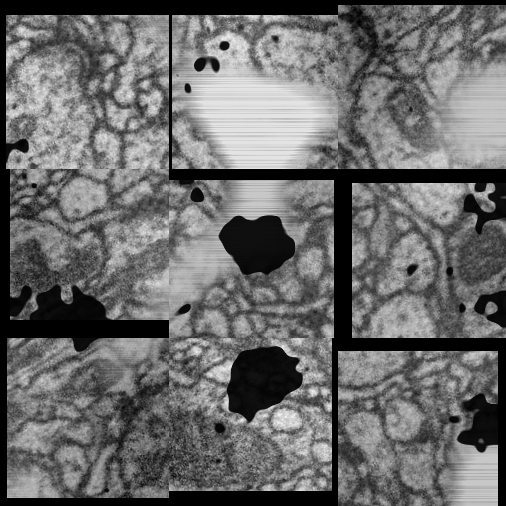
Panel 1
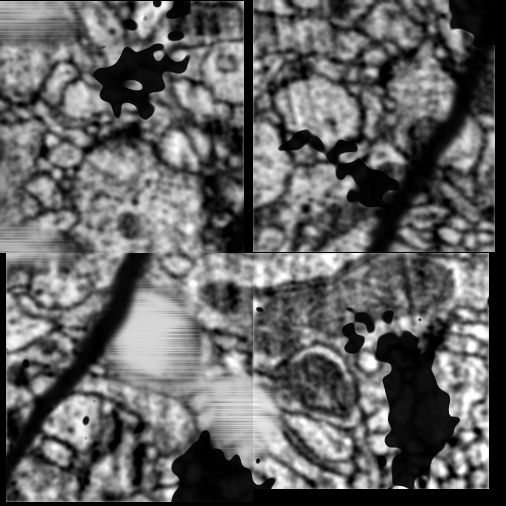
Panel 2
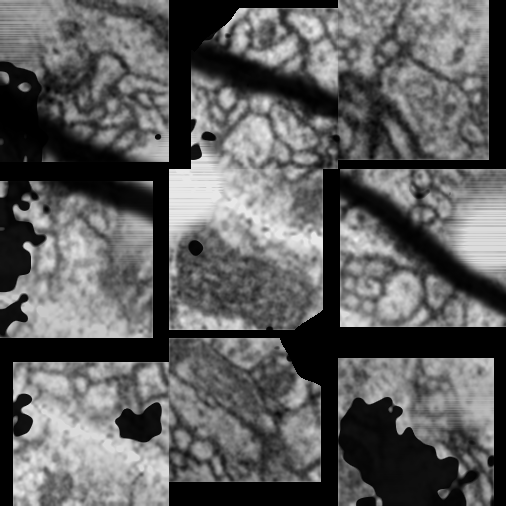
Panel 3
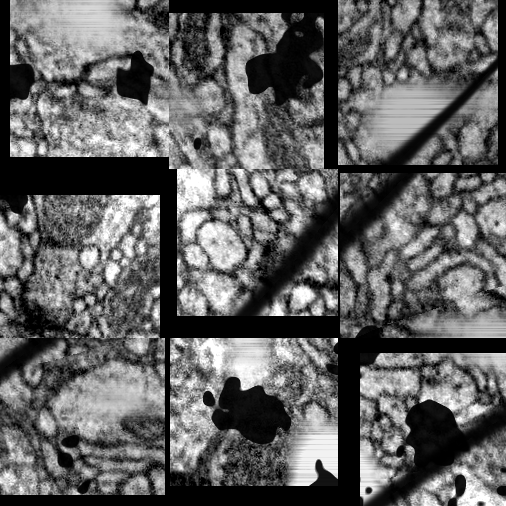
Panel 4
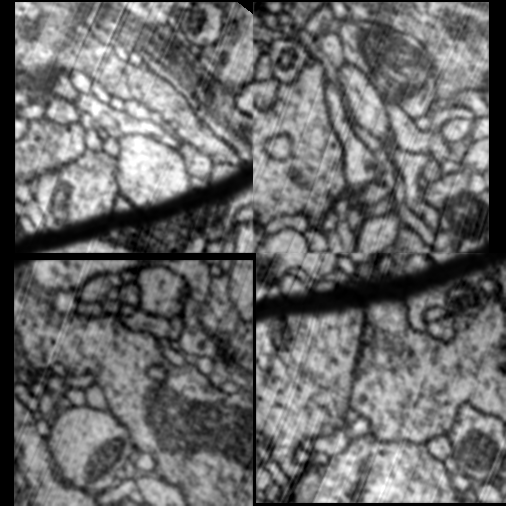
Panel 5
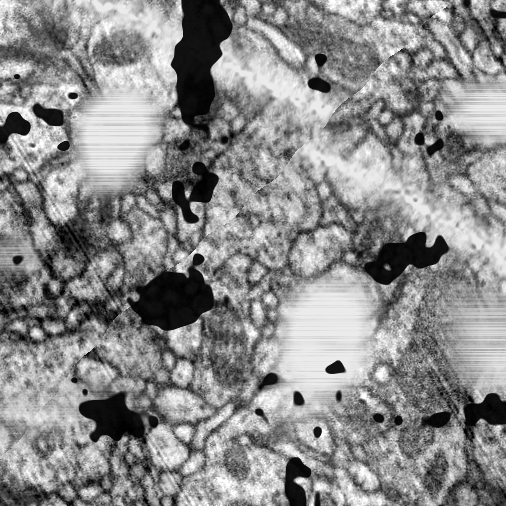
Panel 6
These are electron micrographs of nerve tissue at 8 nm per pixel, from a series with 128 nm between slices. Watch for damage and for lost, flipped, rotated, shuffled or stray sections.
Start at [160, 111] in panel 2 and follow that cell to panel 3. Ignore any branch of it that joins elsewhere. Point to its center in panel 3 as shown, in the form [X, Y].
[149, 376]

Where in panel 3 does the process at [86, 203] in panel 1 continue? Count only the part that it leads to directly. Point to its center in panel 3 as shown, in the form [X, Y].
[251, 141]

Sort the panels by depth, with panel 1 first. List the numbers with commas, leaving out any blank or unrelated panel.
1, 4, 6, 2, 5, 3

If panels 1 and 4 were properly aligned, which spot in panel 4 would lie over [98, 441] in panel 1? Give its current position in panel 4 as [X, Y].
[320, 354]

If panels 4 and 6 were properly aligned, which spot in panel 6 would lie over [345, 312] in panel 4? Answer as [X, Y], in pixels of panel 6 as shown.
[164, 161]

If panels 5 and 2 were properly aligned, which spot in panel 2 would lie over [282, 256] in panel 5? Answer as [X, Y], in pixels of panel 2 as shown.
[47, 120]

